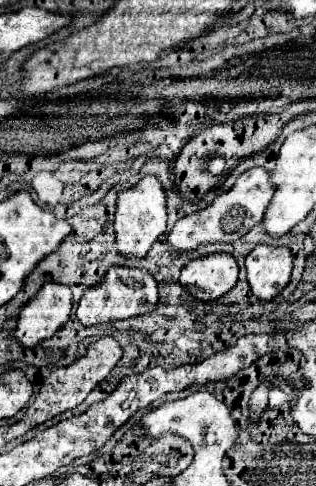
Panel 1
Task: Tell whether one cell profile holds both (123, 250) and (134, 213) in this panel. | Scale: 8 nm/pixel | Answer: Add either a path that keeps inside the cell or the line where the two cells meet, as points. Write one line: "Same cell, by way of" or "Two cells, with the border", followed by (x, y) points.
Same cell, by way of (132, 233)

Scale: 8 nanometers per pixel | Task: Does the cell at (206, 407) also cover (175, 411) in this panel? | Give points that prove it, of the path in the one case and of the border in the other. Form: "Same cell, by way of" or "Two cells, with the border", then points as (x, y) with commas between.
Same cell, by way of (191, 415)

